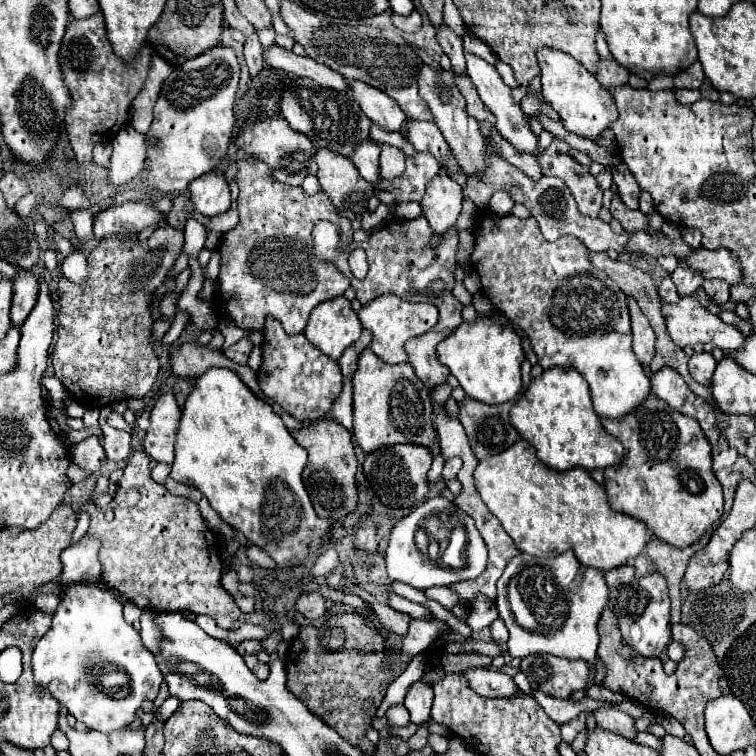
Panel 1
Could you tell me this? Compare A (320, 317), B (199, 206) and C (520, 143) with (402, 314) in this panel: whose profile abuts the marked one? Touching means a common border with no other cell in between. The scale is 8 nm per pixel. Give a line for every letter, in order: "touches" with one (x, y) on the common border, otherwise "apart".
A: touches (359, 320)
B: apart
C: apart

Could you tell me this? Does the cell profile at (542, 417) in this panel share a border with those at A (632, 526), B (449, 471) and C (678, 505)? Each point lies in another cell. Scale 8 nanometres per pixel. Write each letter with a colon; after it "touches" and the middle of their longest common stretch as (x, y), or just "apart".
A: touches (546, 464)
B: apart
C: touches (617, 440)

